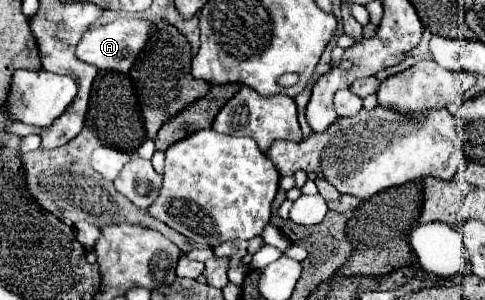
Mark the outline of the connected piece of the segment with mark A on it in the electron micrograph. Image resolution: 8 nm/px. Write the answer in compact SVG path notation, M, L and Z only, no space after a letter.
M117 18L105 26L87 30L81 42L75 48L75 56L81 62L97 66L99 70L115 70L115 72L129 72L129 66L135 62L141 46L149 40L149 30L153 30L153 22L139 20L139 18Z

